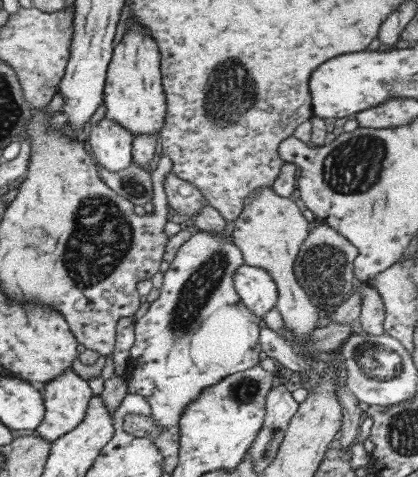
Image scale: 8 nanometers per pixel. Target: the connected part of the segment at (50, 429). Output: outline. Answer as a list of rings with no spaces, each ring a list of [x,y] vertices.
[[[73,368],[66,369],[44,386],[45,413],[35,433],[52,442],[83,421],[92,391],[88,381],[79,377]]]

